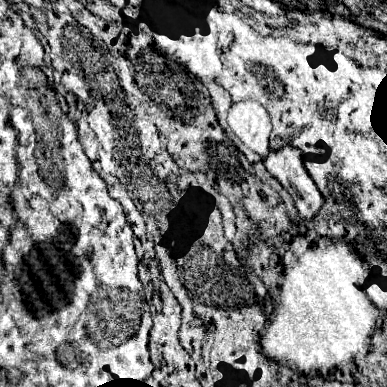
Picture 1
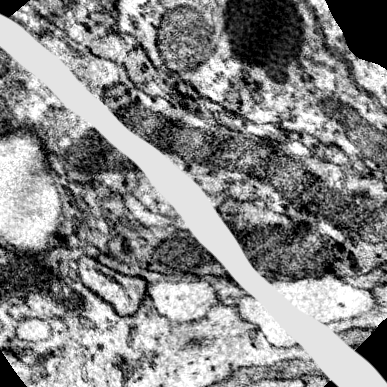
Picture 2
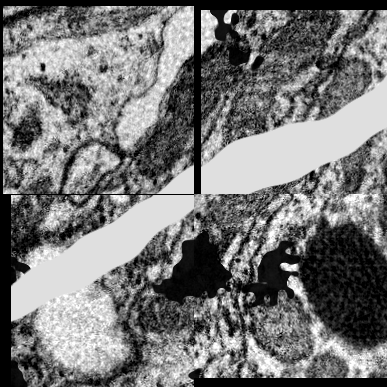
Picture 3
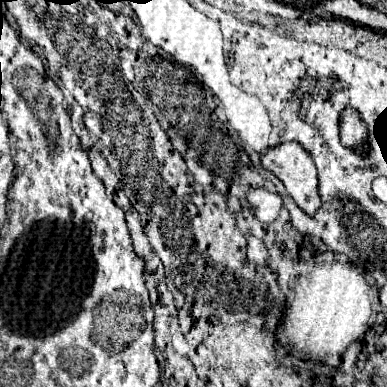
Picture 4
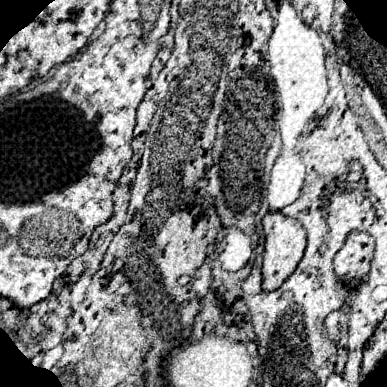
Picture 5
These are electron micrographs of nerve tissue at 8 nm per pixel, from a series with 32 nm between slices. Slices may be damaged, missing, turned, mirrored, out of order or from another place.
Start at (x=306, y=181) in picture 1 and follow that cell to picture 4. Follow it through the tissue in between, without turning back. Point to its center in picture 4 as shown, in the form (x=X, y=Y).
(x=291, y=164)

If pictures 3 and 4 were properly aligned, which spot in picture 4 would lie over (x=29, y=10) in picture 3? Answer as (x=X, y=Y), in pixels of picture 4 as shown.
(x=350, y=19)

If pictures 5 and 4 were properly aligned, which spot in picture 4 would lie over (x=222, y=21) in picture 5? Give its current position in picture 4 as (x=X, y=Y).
(x=93, y=50)

